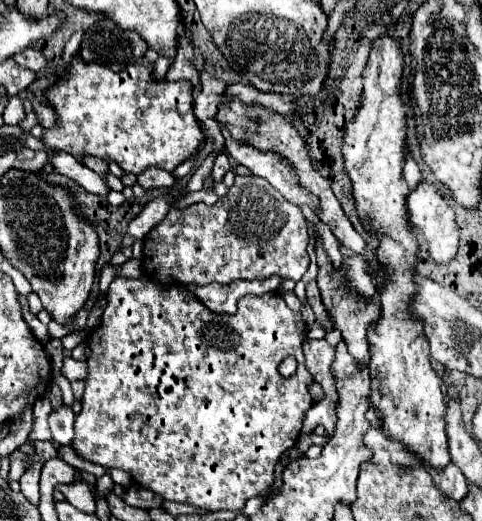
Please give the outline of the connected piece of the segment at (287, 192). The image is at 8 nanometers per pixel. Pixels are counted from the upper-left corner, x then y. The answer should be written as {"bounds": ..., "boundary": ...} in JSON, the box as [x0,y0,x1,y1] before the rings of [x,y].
{"bounds":[223,130,319,214],"boundary":[[[223,130],[223,136],[225,136],[225,150],[233,156],[237,164],[247,166],[255,176],[265,178],[291,204],[297,204],[297,206],[309,204],[319,214],[317,198],[311,192],[307,192],[303,186],[299,186],[299,182],[293,176],[293,168],[285,164],[283,158],[277,158],[277,154],[271,154],[271,152],[261,152],[251,144],[239,144],[231,138],[227,130]]]}

